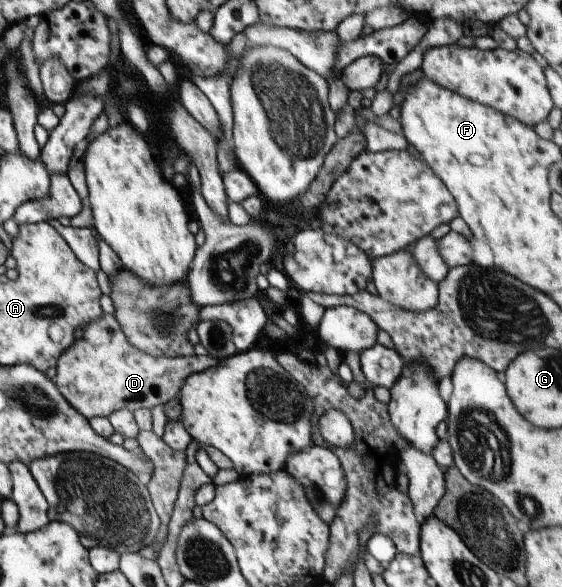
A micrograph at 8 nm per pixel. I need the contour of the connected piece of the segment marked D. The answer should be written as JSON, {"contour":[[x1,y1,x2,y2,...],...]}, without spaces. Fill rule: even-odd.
{"contour":[[104,313,84,328,82,338,75,341,59,356,56,384,62,396,87,419,109,417,113,412,153,409,180,396,187,376,217,365,211,355,189,357,155,357,136,348,122,332,116,317]]}

